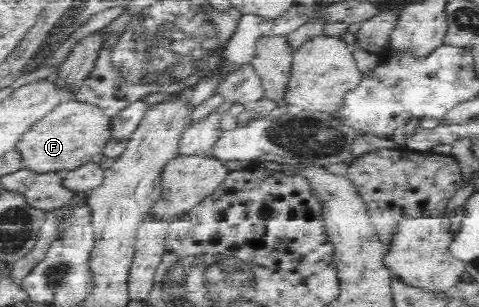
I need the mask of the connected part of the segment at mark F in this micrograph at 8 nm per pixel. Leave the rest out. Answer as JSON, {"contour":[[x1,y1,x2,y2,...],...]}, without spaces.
{"contour":[[73,99,66,100,57,104,47,116,32,124,28,131,20,136,16,150,26,164,26,169,36,174,52,170,74,170,80,164,90,162,94,154,103,153,110,131,110,121,102,110]]}

